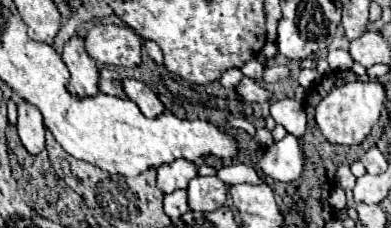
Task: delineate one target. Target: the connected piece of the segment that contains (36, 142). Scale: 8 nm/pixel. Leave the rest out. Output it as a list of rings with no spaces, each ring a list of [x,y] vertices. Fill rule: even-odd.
[[[18,100],[16,130],[18,130],[18,136],[24,144],[24,148],[30,154],[38,154],[40,150],[44,150],[46,128],[42,122],[42,114],[40,114],[40,110],[36,110],[36,106],[32,106],[26,100]]]

